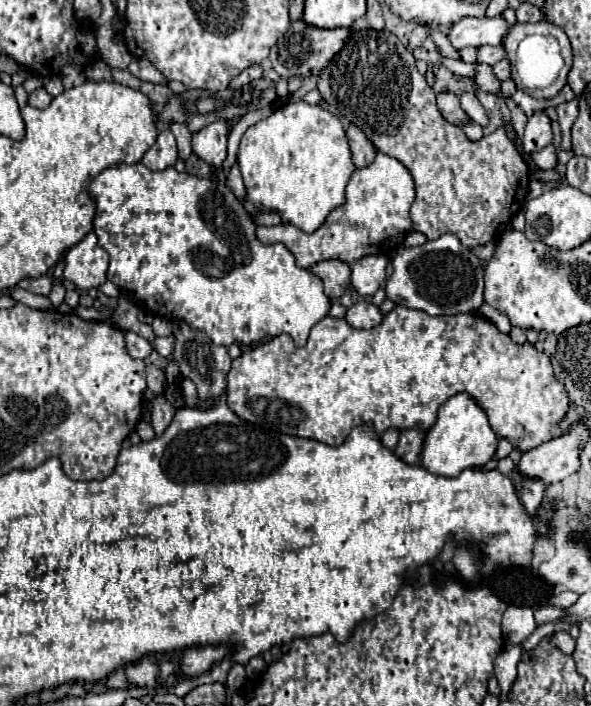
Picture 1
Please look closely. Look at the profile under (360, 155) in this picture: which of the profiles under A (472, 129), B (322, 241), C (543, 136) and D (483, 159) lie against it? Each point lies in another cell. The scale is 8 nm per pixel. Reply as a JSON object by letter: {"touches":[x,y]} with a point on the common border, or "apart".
{"A":"apart","B":{"touches":[367,165]},"C":"apart","D":{"touches":[365,136]}}

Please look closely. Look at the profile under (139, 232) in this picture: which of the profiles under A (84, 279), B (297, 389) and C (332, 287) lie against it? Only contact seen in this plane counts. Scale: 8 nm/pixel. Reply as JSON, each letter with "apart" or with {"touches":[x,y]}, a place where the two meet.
{"A":{"touches":[105,251]},"B":{"touches":[289,335]},"C":{"touches":[322,285]}}

